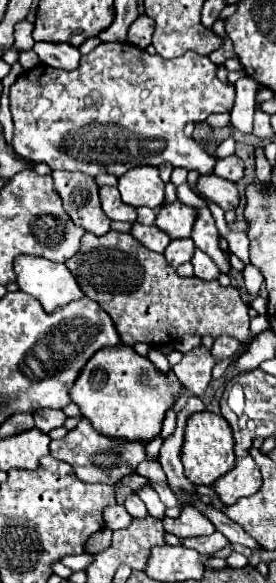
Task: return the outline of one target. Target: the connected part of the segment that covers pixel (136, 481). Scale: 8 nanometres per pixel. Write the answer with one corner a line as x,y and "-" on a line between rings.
131,474
131,476
125,476
119,484
115,484
115,486
129,486
133,492
137,492
139,488
145,488
145,486
149,486
149,482
143,478
143,476
139,476
139,474

